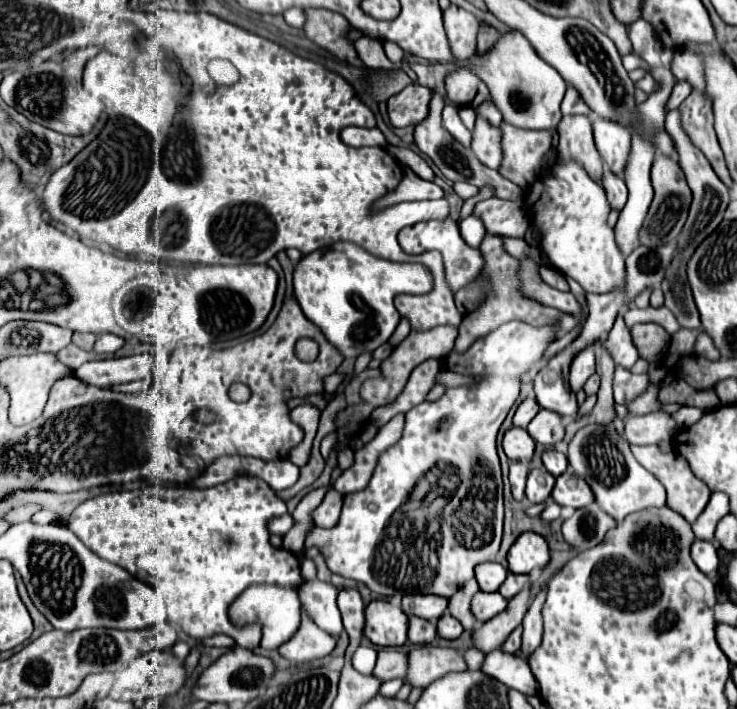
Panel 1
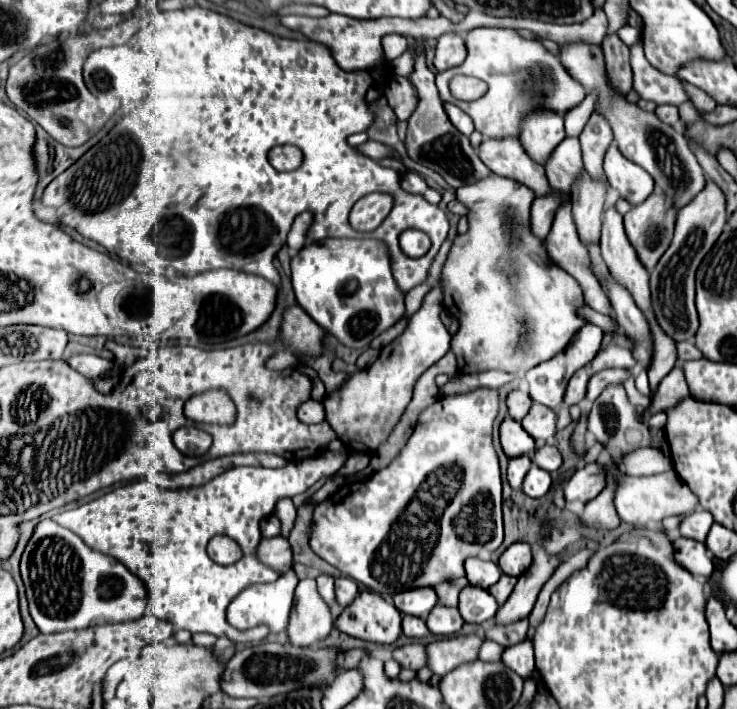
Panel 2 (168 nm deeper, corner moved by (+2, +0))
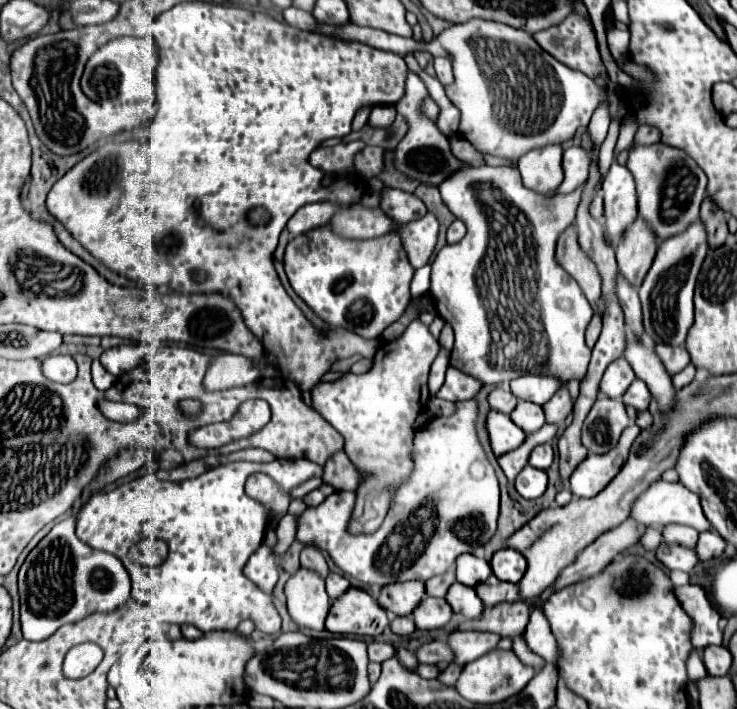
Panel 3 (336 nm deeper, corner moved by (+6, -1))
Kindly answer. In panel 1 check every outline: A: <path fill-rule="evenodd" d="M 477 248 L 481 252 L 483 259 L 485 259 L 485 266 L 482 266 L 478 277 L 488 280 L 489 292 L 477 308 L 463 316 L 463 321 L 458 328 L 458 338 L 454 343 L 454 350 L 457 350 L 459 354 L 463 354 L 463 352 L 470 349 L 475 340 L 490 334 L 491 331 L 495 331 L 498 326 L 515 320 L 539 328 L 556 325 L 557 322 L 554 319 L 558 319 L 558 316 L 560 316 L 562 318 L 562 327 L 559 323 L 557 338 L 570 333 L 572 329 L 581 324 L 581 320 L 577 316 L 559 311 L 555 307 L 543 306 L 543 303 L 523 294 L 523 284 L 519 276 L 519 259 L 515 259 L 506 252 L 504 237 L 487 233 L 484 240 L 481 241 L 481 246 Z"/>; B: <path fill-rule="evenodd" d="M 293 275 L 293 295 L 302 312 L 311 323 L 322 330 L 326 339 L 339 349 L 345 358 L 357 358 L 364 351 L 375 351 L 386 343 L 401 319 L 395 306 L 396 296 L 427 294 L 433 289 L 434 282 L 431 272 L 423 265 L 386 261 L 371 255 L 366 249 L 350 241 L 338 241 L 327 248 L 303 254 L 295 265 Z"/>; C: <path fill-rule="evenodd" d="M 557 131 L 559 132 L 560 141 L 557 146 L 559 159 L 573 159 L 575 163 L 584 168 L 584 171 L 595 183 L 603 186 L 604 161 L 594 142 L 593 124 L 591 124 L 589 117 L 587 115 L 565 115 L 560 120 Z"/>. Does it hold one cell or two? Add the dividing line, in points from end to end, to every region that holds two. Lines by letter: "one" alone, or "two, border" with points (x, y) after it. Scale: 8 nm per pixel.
A: one
B: one
C: one

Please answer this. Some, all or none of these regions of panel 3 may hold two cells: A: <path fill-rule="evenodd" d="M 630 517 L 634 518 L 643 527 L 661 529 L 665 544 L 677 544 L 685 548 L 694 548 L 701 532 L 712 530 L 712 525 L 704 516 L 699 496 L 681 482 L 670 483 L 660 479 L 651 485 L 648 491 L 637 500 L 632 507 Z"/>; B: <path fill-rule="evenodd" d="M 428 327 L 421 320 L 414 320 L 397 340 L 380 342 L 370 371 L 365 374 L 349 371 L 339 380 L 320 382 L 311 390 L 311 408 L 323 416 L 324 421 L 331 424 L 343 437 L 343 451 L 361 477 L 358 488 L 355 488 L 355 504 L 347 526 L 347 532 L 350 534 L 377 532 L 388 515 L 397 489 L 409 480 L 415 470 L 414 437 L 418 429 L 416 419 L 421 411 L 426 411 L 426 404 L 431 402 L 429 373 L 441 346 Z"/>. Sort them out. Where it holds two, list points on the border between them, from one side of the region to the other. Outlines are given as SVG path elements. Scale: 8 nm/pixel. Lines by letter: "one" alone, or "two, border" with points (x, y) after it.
A: two, border (661, 529), (667, 523), (677, 523), (693, 527), (698, 533)
B: one

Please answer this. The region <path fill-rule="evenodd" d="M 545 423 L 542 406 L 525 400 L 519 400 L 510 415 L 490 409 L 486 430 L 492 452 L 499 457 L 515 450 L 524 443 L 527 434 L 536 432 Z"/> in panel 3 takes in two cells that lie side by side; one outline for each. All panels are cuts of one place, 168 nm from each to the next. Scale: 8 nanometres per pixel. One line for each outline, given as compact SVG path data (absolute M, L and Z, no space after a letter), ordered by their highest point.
M519 400L509 415L510 420L526 434L532 434L546 423L542 406Z
M492 409L486 418L486 430L488 430L492 452L496 457L518 448L520 444L524 443L527 436L519 426L510 420L509 415Z

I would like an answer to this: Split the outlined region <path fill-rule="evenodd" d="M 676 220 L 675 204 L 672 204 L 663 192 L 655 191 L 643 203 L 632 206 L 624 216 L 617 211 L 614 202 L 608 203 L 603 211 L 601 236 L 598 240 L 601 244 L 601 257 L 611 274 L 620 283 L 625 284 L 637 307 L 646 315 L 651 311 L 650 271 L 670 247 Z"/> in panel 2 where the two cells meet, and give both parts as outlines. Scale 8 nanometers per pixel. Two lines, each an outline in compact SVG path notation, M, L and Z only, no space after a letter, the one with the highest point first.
M655 191L643 203L632 206L632 209L623 216L623 223L627 231L629 243L631 243L632 247L635 247L640 261L649 271L653 270L660 257L670 247L670 242L672 242L674 236L676 220L677 208L675 204L672 204L671 200L668 200L663 192Z
M614 202L608 203L601 219L601 236L598 240L601 244L601 254L603 261L608 266L608 270L616 280L625 284L628 291L631 292L633 299L639 309L648 315L651 311L651 289L650 289L650 275L651 272L648 268L644 267L635 247L632 247L627 237L627 231L625 230L623 223L623 215L617 211L616 204Z

